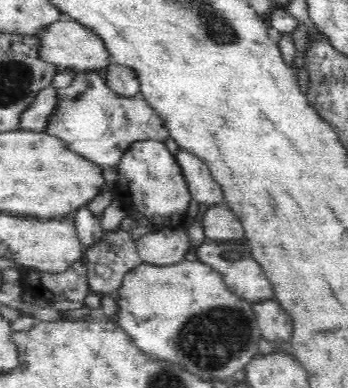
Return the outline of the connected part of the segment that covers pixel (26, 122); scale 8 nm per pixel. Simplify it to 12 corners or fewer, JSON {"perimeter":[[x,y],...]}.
{"perimeter":[[41,89],[21,115],[20,128],[45,132],[57,90]]}

